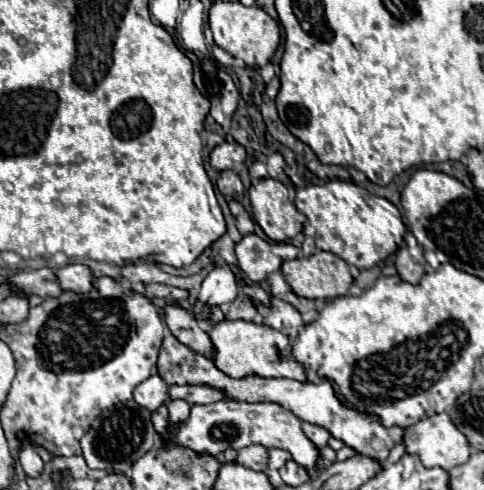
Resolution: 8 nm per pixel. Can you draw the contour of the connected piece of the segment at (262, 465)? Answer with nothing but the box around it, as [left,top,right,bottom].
[236,445,268,471]

